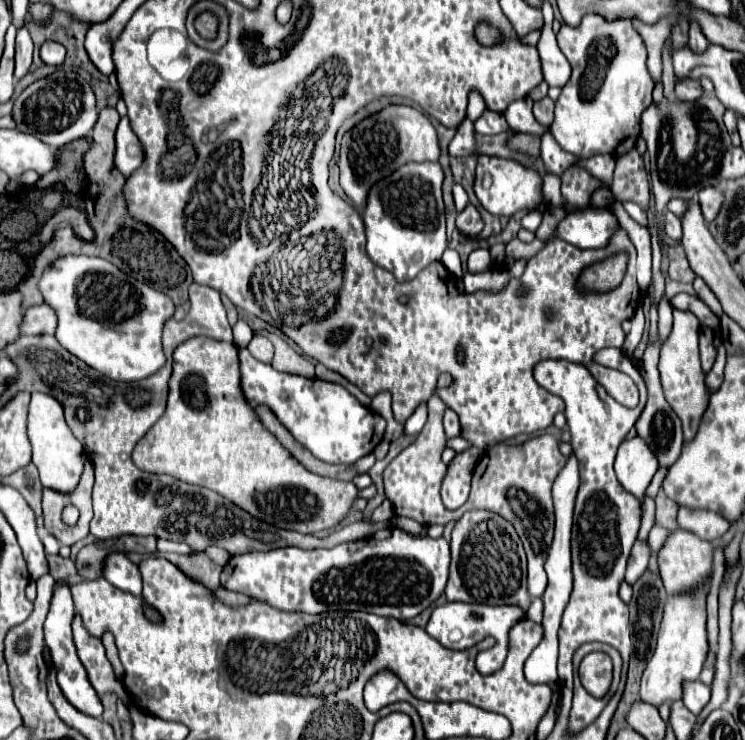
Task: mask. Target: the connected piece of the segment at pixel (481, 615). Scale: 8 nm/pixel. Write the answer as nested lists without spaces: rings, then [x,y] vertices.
[[[448,602],[444,606],[434,608],[428,620],[428,634],[442,642],[444,648],[450,650],[466,650],[474,644],[482,642],[486,636],[496,638],[500,650],[508,652],[508,632],[510,628],[524,618],[524,612],[516,606],[488,606],[488,604],[464,604],[464,602]]]

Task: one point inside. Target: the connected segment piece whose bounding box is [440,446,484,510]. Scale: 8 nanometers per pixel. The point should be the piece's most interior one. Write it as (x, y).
(456, 484)

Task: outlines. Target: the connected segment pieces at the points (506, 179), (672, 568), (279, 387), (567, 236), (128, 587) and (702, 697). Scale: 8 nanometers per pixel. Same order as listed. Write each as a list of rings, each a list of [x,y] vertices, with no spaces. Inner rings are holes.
[[[478,156],[474,192],[480,204],[494,216],[512,216],[522,208],[542,210],[542,180],[538,172],[524,168],[514,160],[496,158],[496,156]]]
[[[682,528],[670,530],[664,546],[658,552],[658,568],[668,594],[684,592],[684,588],[694,588],[696,584],[700,584],[700,580],[708,576],[710,566],[712,566],[712,544],[700,540],[696,534]]]
[[[246,348],[238,350],[238,360],[240,388],[248,404],[254,410],[258,406],[268,406],[286,430],[322,462],[354,464],[362,456],[370,454],[384,438],[386,421],[374,410],[362,406],[340,384],[276,372],[270,364],[250,356]]]
[[[610,210],[570,212],[558,226],[558,236],[568,244],[590,250],[608,244],[618,222]]]
[[[114,552],[114,556],[108,558],[108,564],[104,564],[104,578],[130,594],[142,592],[142,576],[138,564],[134,564],[126,554]]]
[[[692,680],[692,682],[684,682],[682,684],[684,692],[682,692],[682,702],[684,706],[698,716],[698,712],[704,708],[704,704],[708,704],[708,696],[710,696],[710,686],[706,686],[700,680]]]

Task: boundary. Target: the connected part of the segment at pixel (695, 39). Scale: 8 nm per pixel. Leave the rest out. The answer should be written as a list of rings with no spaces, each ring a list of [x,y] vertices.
[[[690,24],[690,42],[688,42],[688,46],[694,54],[702,54],[708,48],[708,40],[704,40],[704,34],[700,32],[700,28],[696,28],[696,24]]]

